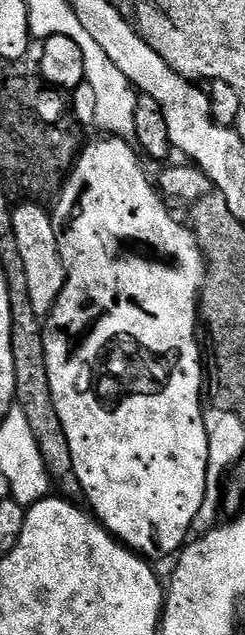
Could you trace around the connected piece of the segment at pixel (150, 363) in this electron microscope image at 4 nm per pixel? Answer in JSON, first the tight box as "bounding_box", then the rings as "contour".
{"bounding_box":[42,137,208,561],"contour":[[[100,137],[95,143],[90,143],[81,148],[78,160],[74,162],[70,169],[70,174],[66,176],[65,184],[61,191],[56,196],[56,202],[52,207],[52,218],[54,226],[58,229],[58,248],[62,254],[62,260],[66,263],[66,284],[60,293],[60,297],[56,301],[56,305],[50,311],[49,315],[45,316],[42,336],[44,337],[44,349],[46,350],[46,364],[48,365],[48,385],[52,385],[52,401],[56,405],[56,413],[60,413],[60,425],[64,425],[64,433],[68,437],[68,449],[72,453],[72,465],[74,472],[78,478],[78,483],[82,487],[82,495],[87,499],[89,510],[92,512],[93,518],[97,519],[119,543],[130,548],[131,551],[137,551],[139,555],[147,560],[155,561],[154,559],[162,559],[165,555],[171,557],[177,556],[182,548],[186,546],[191,538],[190,526],[194,522],[199,522],[202,506],[206,500],[206,478],[208,477],[208,433],[204,429],[204,375],[202,379],[202,351],[198,348],[198,335],[200,331],[200,300],[204,290],[206,281],[206,260],[202,258],[202,248],[200,239],[197,234],[189,226],[186,227],[169,211],[167,200],[164,198],[161,190],[150,180],[148,172],[142,168],[143,160],[140,158],[139,152],[133,146],[129,147],[127,140],[122,137]]]}

